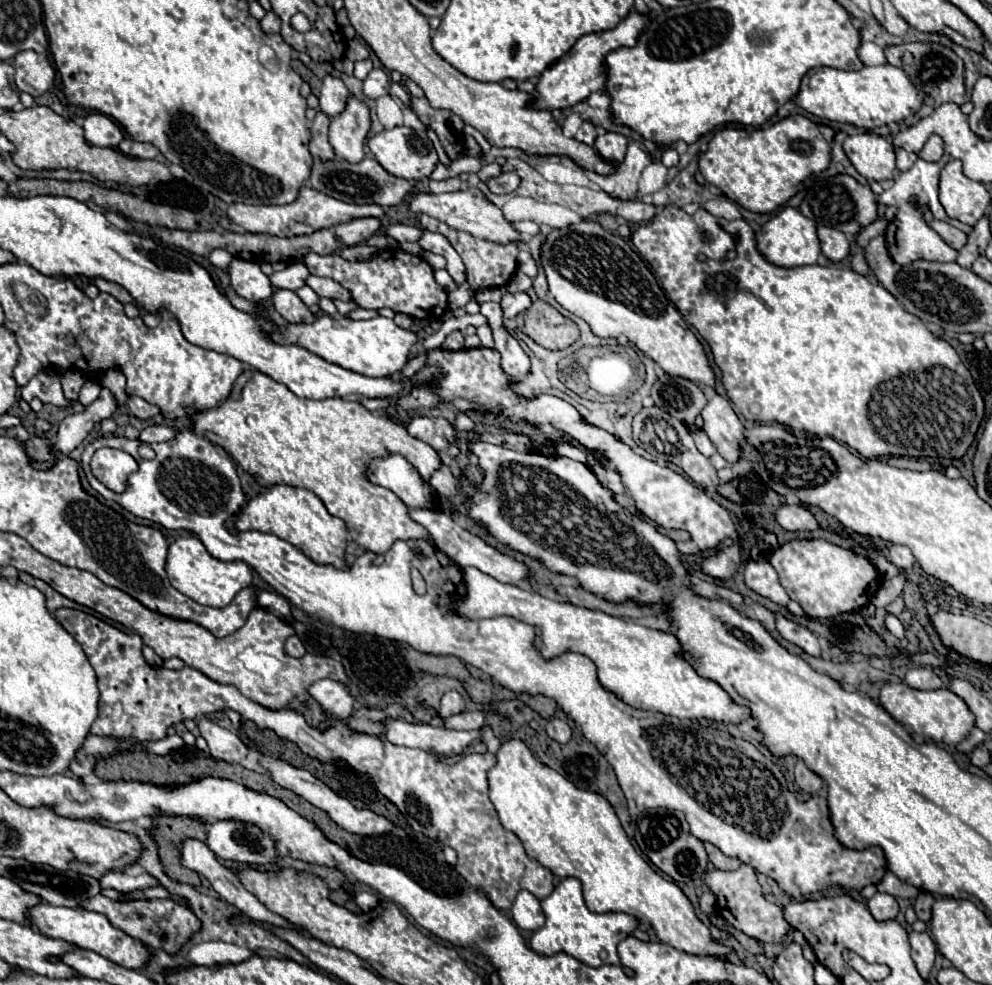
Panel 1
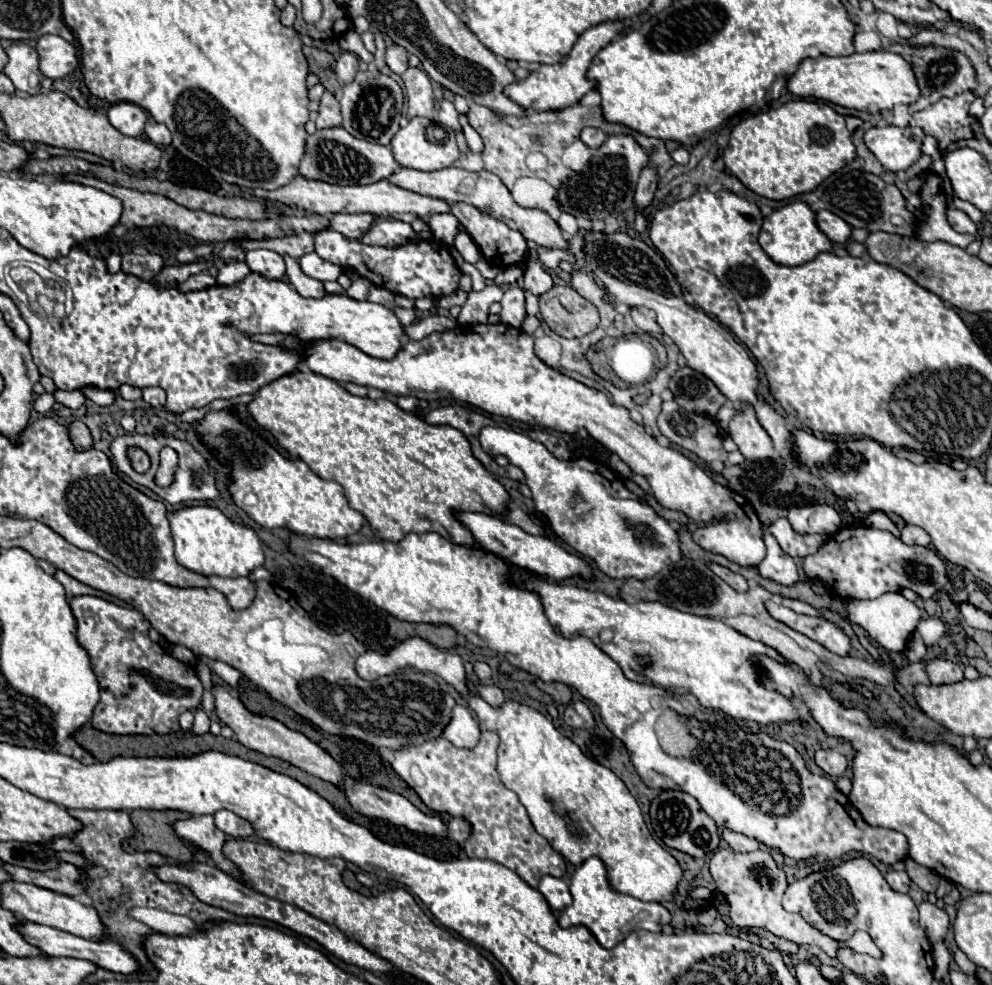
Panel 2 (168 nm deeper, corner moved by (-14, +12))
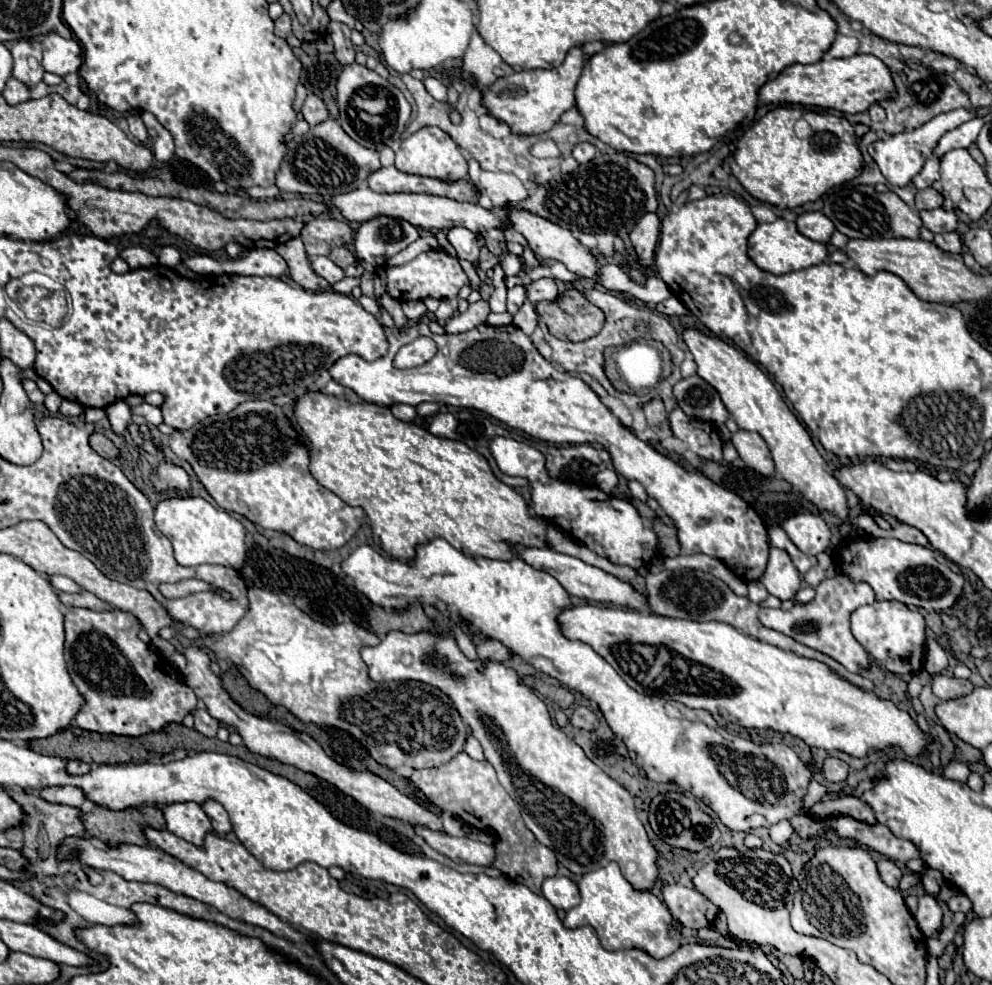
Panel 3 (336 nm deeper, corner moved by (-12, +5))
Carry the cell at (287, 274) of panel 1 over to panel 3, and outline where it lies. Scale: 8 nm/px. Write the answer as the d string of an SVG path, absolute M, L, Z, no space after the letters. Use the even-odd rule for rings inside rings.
M316 257L310 263L312 263L312 269L316 271L316 275L326 279L330 285L344 279L344 271L338 265L334 265L328 257Z

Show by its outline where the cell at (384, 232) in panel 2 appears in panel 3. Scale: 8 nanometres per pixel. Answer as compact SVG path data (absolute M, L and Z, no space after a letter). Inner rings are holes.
M374 217L360 225L354 237L356 257L366 271L378 271L384 263L420 237L408 221Z

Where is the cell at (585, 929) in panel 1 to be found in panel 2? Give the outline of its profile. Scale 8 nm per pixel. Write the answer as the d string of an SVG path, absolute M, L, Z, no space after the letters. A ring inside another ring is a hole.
M588 858L582 866L576 868L576 872L572 874L570 880L570 892L574 902L564 908L564 912L560 914L558 922L562 928L570 928L570 926L586 926L604 948L612 948L618 942L622 942L632 930L644 928L650 932L662 932L662 926L668 924L672 920L670 912L658 904L658 902L642 902L634 896L616 892L610 882L608 882L608 870L606 864L600 858Z

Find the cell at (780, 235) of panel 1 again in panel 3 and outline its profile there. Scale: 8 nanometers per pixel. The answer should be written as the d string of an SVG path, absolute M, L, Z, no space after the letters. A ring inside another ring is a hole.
M776 219L774 223L758 225L756 231L748 239L748 257L764 271L774 275L786 275L792 271L800 271L812 265L820 265L828 257L828 249L824 243L816 243L804 237L794 221Z

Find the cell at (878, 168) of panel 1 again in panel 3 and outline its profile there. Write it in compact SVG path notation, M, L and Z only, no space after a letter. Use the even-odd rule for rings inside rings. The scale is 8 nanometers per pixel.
M956 109L956 111L950 111L950 113L942 113L938 115L936 119L924 123L922 127L914 129L914 131L904 131L893 135L886 141L874 141L870 147L868 147L868 153L870 157L878 163L882 175L886 177L886 181L890 185L898 185L898 187L904 187L910 183L910 179L920 173L924 161L933 154L936 143L940 141L940 137L946 133L946 131L952 131L956 127L960 127L962 123L970 121L976 117L976 111L974 109Z

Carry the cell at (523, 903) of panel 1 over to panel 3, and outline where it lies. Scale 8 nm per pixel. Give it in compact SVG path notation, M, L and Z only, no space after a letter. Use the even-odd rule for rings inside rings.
M548 877L542 883L542 895L562 911L568 911L580 903L580 893L574 881L568 877Z

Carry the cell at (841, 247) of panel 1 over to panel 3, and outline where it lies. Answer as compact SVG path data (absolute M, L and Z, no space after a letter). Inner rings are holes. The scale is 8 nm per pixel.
M810 211L810 213L802 213L796 221L798 225L798 231L802 235L806 235L808 239L812 241L818 241L818 243L828 243L832 233L836 231L834 223L820 211Z

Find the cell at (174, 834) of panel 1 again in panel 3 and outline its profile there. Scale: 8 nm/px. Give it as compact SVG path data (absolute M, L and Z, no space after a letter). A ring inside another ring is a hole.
M96 805L90 813L84 813L82 821L86 831L104 843L136 843L140 847L148 845L148 839L144 835L146 827L166 827L164 813L160 811L160 807L110 811Z

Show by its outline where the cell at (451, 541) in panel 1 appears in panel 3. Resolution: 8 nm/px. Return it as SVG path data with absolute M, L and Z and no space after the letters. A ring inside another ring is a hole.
M512 545L512 551L516 553L516 557L520 557L528 565L536 567L538 571L550 573L574 597L588 599L588 601L614 603L614 605L628 605L628 607L638 609L638 611L646 611L648 609L646 597L638 595L628 583L624 583L618 577L614 577L614 575L610 575L610 573L606 573L606 571L594 567L594 565L588 565L588 563L576 559L576 557L570 557L570 555L564 555L564 553L556 553L552 549L538 549L538 547L524 547L524 545Z

